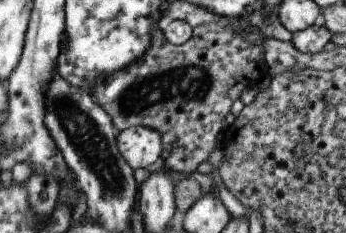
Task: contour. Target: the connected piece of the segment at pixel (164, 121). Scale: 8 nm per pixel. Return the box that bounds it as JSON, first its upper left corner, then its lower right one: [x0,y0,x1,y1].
[91,23,269,178]

